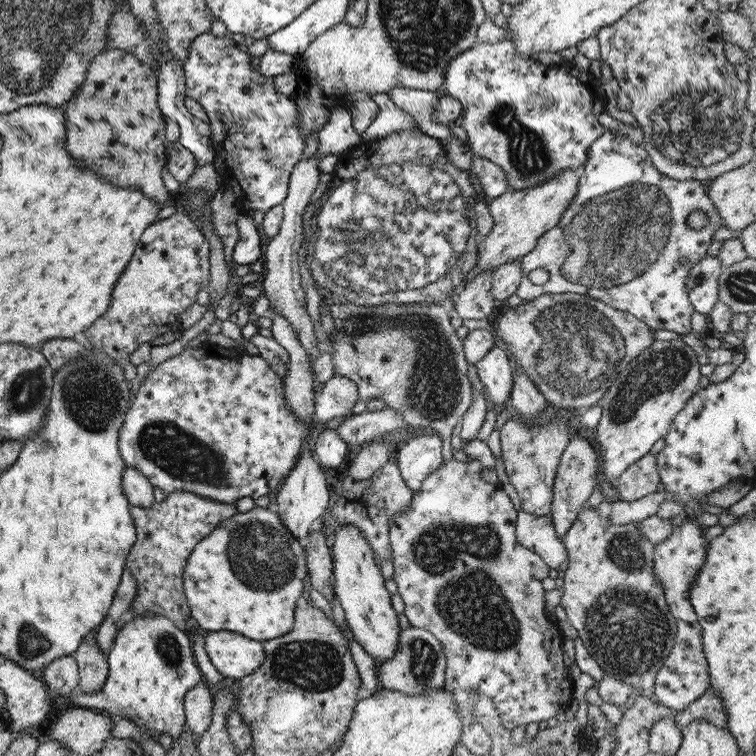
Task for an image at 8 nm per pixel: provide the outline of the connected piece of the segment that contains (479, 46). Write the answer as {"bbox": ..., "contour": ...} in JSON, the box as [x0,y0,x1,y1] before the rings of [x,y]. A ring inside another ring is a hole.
{"bbox":[437,39,605,192],"contour":[[[507,39],[494,42],[493,44],[475,42],[471,47],[463,50],[463,52],[459,53],[456,57],[453,57],[444,68],[442,83],[440,84],[439,90],[437,90],[437,94],[452,96],[464,106],[462,117],[457,120],[456,123],[467,132],[467,145],[470,147],[473,154],[483,157],[503,169],[507,179],[507,191],[517,192],[517,190],[533,188],[533,186],[537,184],[541,185],[541,182],[545,182],[545,180],[551,178],[554,174],[557,174],[563,169],[580,170],[582,164],[585,162],[589,146],[605,131],[604,126],[599,124],[597,120],[597,115],[604,110],[605,105],[602,91],[597,81],[589,72],[581,72],[581,70],[578,70],[572,63],[524,57],[516,53],[514,44]]]}

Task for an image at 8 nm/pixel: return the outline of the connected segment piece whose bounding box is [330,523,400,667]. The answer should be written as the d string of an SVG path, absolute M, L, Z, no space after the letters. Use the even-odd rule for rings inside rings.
M351 523L339 526L334 532L330 548L332 557L332 580L334 593L344 612L348 629L365 652L372 658L375 667L391 658L398 643L399 624L397 613L391 607L390 594L384 585L381 571L374 561L374 552L362 532Z

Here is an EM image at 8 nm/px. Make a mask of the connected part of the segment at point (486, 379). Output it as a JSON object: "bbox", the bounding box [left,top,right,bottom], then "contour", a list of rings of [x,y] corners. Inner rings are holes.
{"bbox":[475,346,512,409],"contour":[[[497,346],[491,347],[475,364],[480,383],[484,386],[488,398],[500,409],[507,405],[512,385],[511,360],[506,352]]]}

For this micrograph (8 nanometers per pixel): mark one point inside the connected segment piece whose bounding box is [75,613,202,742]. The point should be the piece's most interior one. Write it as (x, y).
(150, 664)

